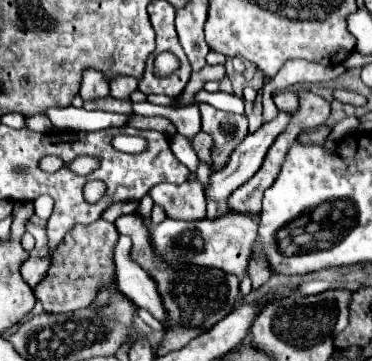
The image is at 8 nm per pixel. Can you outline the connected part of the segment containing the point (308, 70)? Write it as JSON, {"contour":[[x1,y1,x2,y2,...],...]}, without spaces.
{"contour":[[302,59,287,61,282,70,276,74,263,87,262,94,262,118,264,122,272,120,278,116,278,108,274,104,274,92,283,90,287,86,295,84,306,84,306,82,328,82,338,78,346,68,340,66,320,66,316,62]]}

